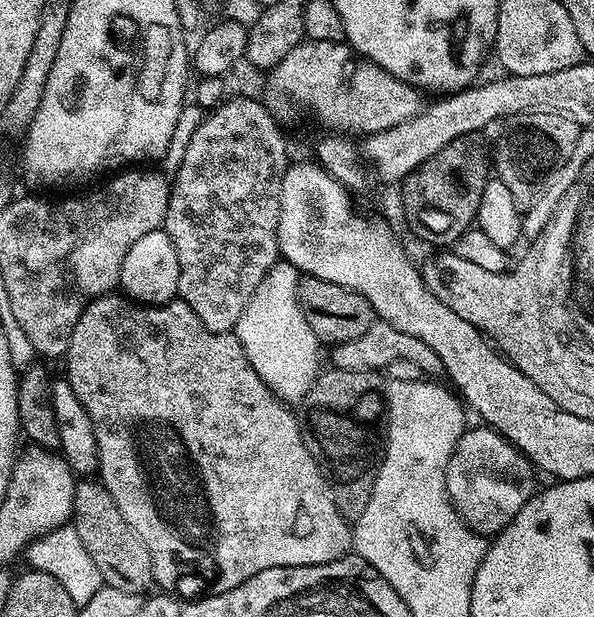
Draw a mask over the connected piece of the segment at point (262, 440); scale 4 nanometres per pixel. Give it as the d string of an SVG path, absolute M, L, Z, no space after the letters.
M110 292L105 293L103 297L95 297L92 301L89 301L87 307L82 311L78 323L74 323L74 331L70 335L70 347L66 354L66 362L68 361L66 379L70 383L74 395L78 395L78 403L82 403L82 407L86 407L86 415L90 415L90 423L94 427L94 439L98 443L98 463L100 464L98 480L101 485L106 487L106 491L110 491L114 503L118 503L118 511L122 515L122 519L126 519L126 523L130 523L130 527L139 535L142 543L146 543L146 551L150 551L152 556L153 582L157 586L160 584L159 588L163 592L175 595L177 598L199 599L202 597L213 597L219 593L230 591L234 587L246 583L246 579L258 575L258 571L266 571L270 567L306 567L307 565L317 565L318 563L334 563L338 559L349 556L354 549L352 540L353 526L350 524L349 518L344 517L340 513L340 509L336 505L336 500L332 494L332 488L322 475L318 463L314 463L314 459L304 442L304 436L300 433L300 423L297 414L293 410L291 413L288 410L291 408L281 401L280 398L274 396L270 391L270 387L266 387L266 383L258 375L258 371L254 371L254 367L250 367L250 359L246 359L246 351L242 351L242 343L236 337L235 332L211 333L198 319L198 315L194 315L194 311L190 311L188 304L179 299L167 301L164 305L141 305L127 295L116 296L115 292Z

